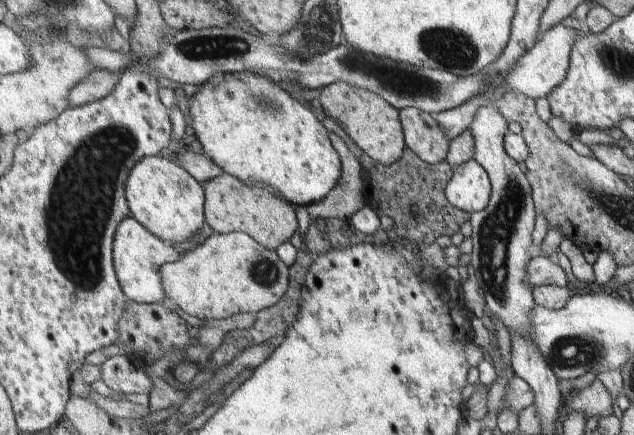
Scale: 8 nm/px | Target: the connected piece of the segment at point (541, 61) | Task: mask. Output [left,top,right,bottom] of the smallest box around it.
[497,24,582,98]

